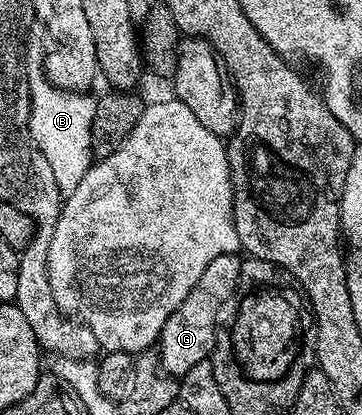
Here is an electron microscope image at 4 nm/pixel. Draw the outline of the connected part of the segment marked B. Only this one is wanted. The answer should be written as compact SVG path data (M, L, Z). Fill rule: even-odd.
M38 40L30 42L32 56L29 57L26 79L34 95L34 106L30 108L30 139L40 148L44 160L52 168L52 176L56 176L56 188L60 188L63 196L76 192L80 180L89 172L92 165L92 120L94 119L95 99L86 92L62 90L54 86L46 78L44 65L44 46Z

